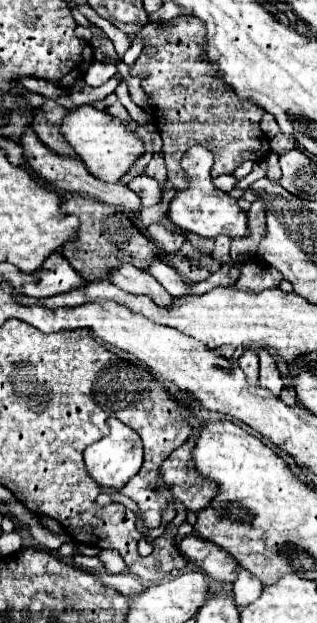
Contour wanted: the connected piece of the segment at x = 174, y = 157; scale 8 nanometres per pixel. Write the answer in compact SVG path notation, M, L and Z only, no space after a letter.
M176 17L172 19L174 23L166 21L162 23L150 23L144 27L144 39L146 45L156 47L158 53L154 57L140 55L138 61L134 63L132 69L138 71L150 71L150 77L142 79L142 89L156 101L156 115L162 117L162 141L164 141L164 157L166 157L166 167L168 167L168 179L172 187L184 189L188 187L188 179L180 167L182 155L194 147L202 145L214 153L214 167L212 167L212 177L224 175L224 173L234 173L244 161L262 161L266 155L266 135L260 129L260 121L264 111L256 103L250 103L248 99L238 99L234 89L228 83L222 83L222 77L218 73L218 67L208 59L206 55L206 27L200 19L196 17Z

